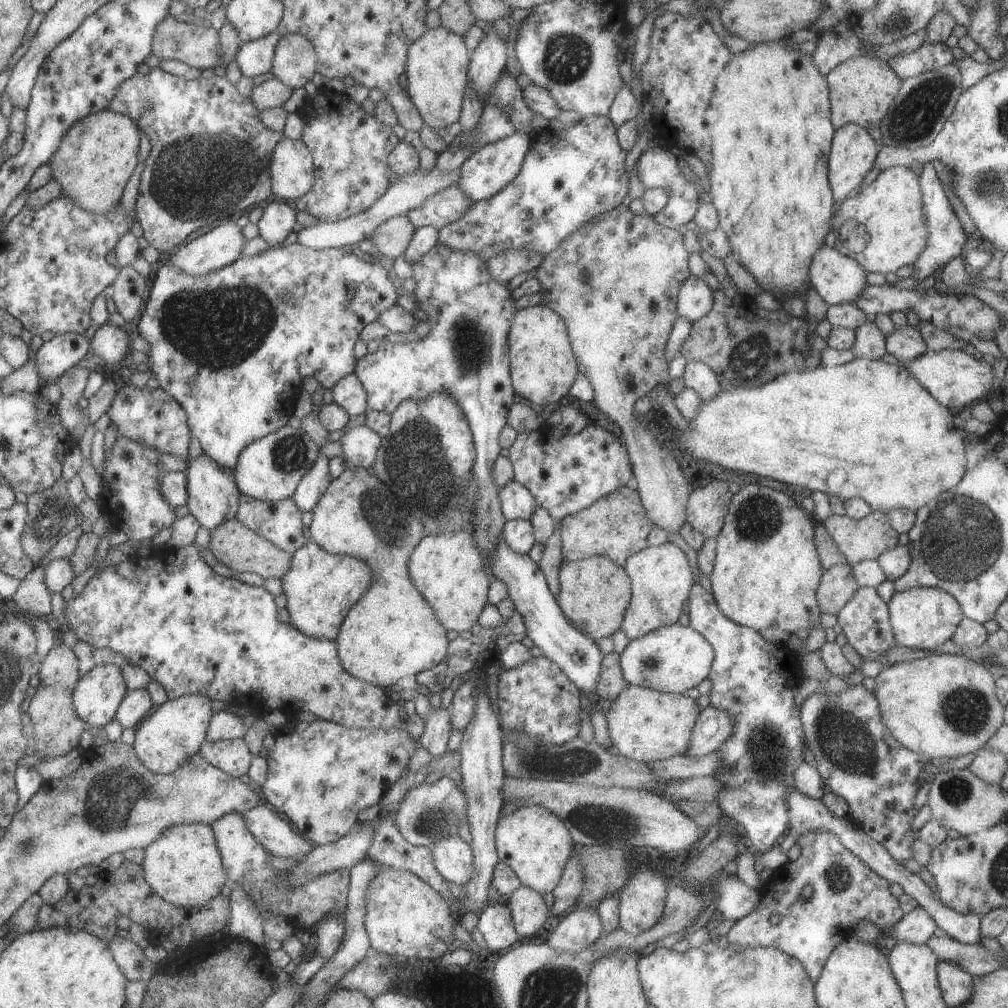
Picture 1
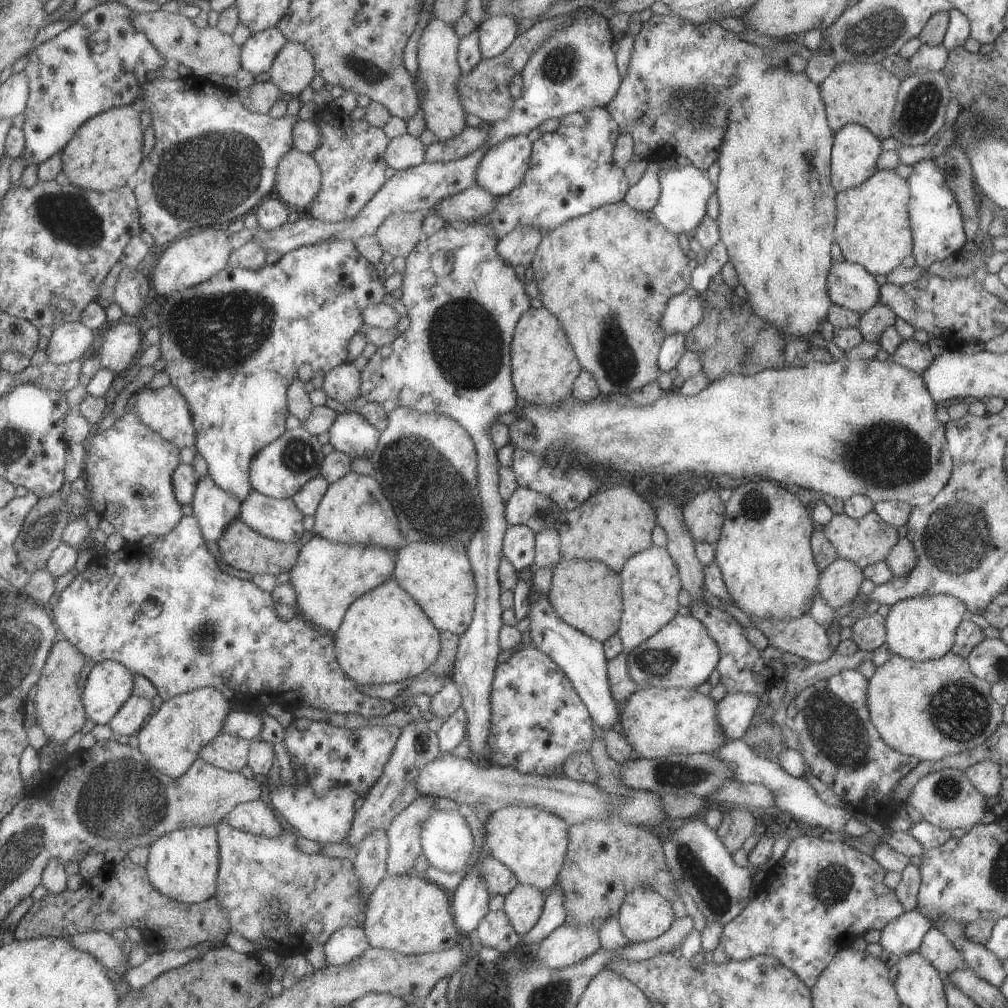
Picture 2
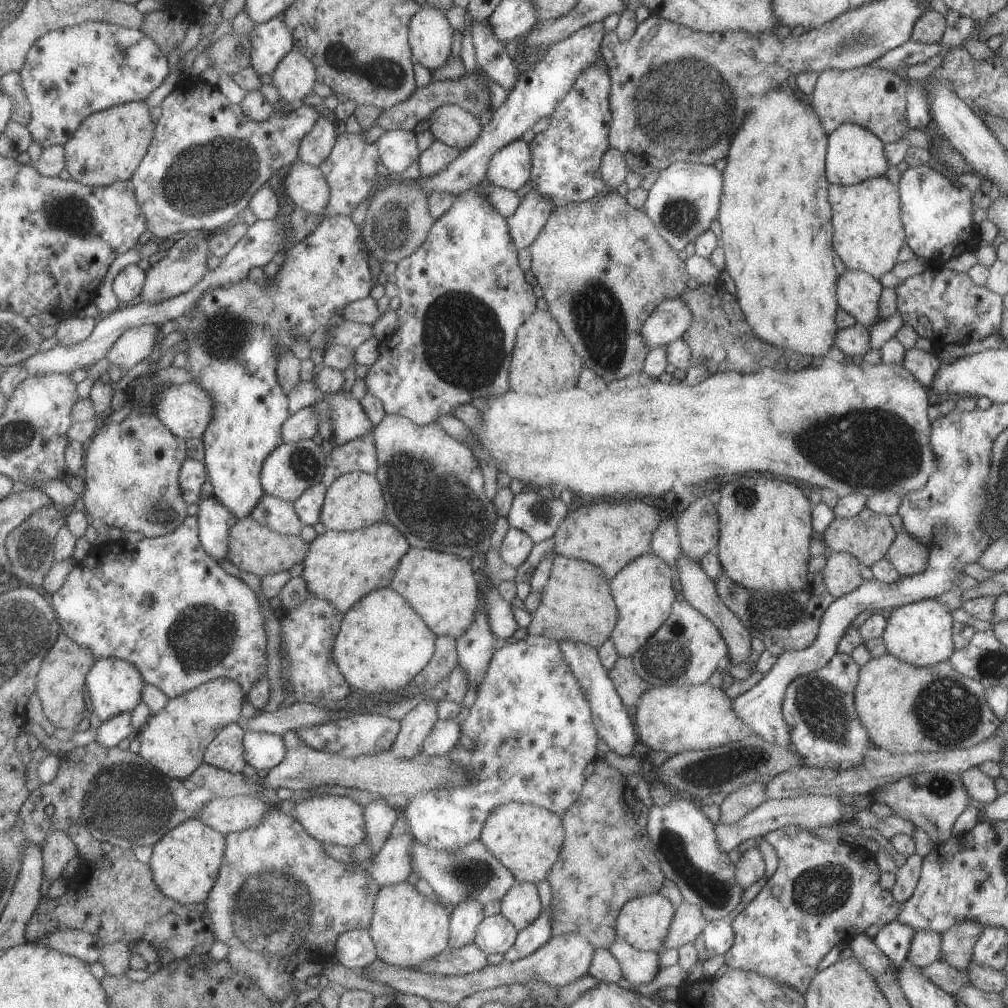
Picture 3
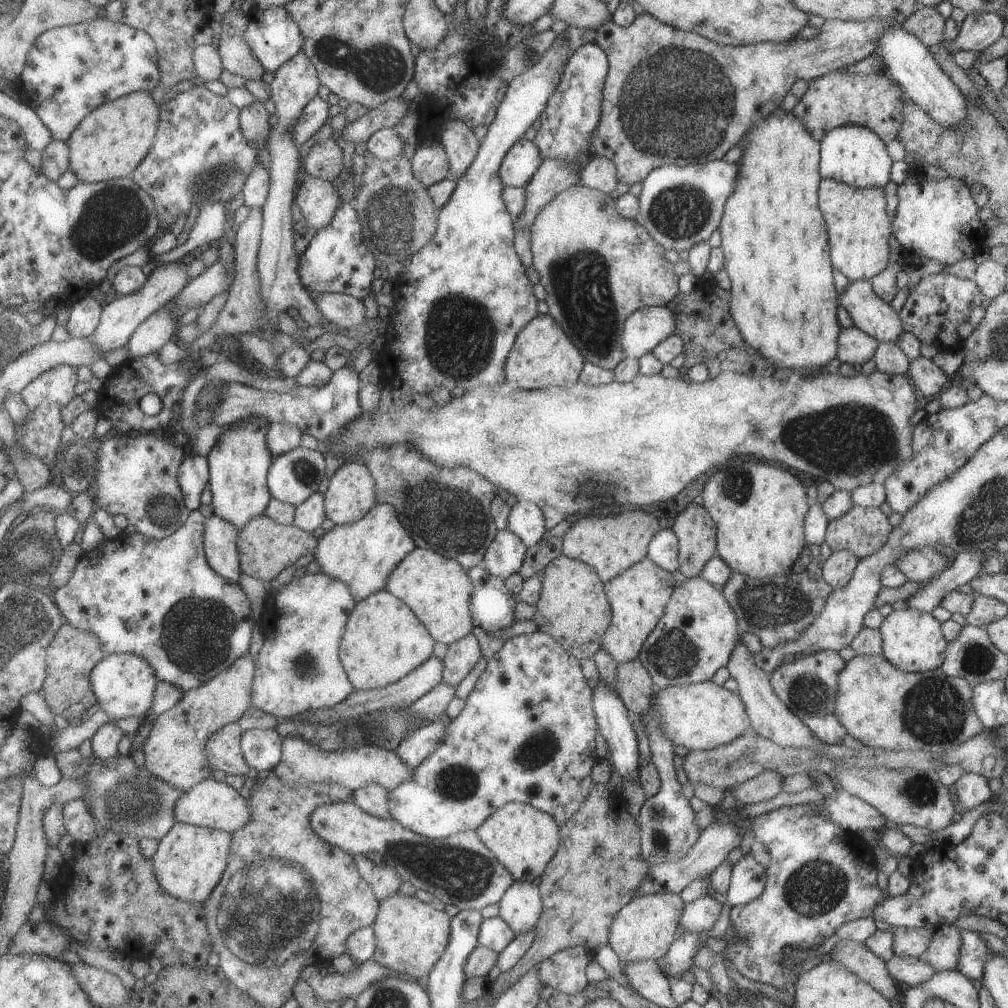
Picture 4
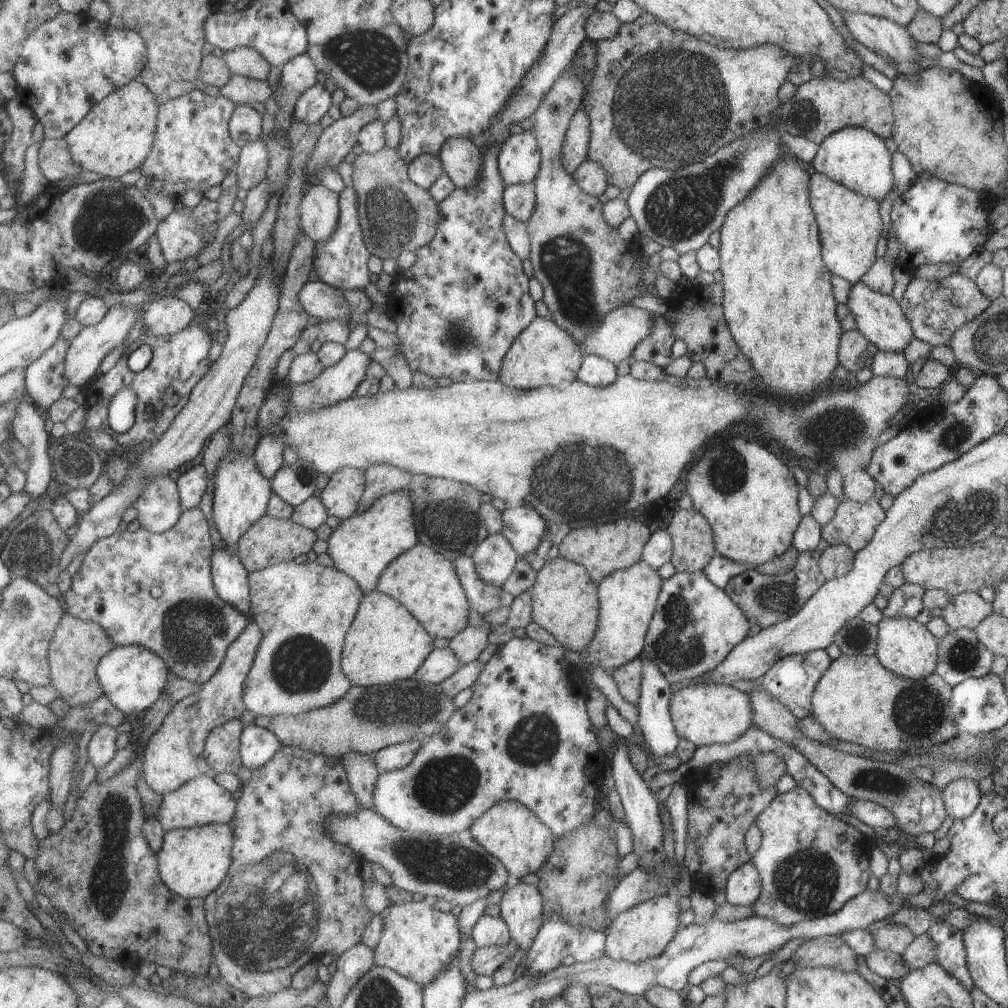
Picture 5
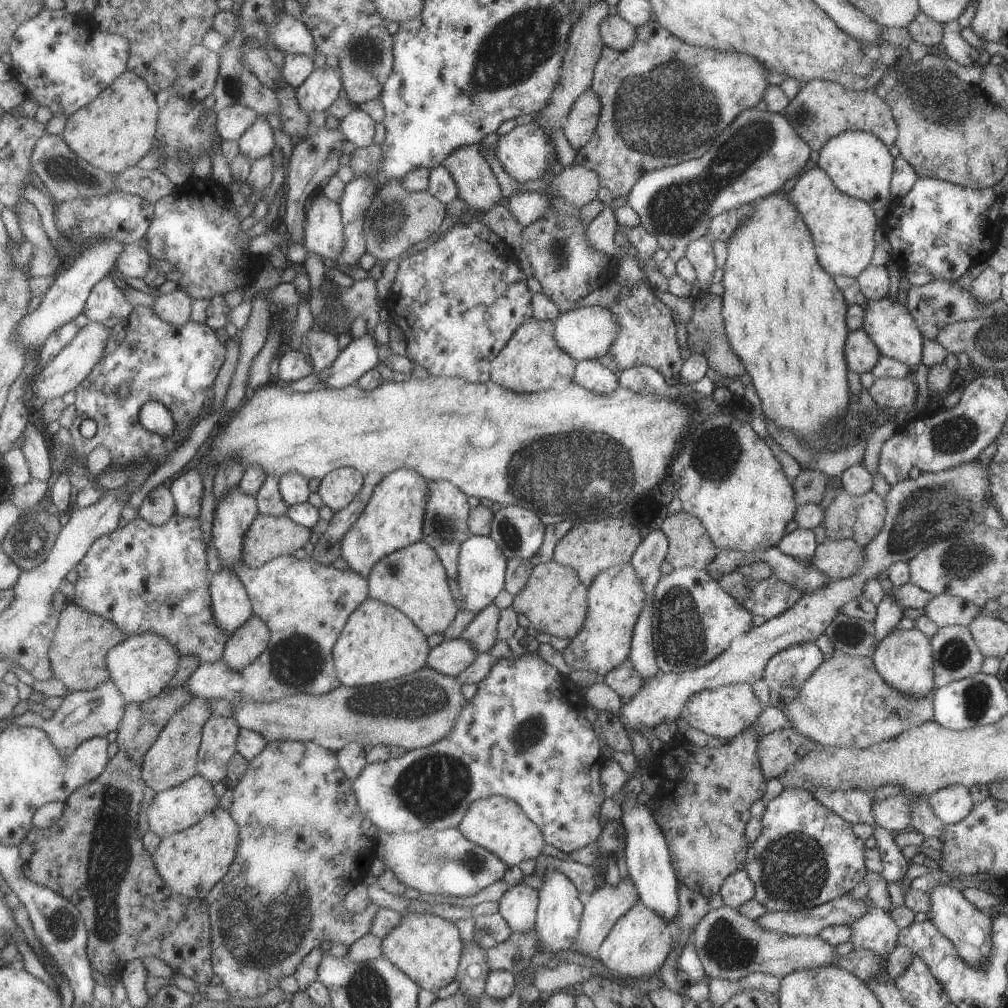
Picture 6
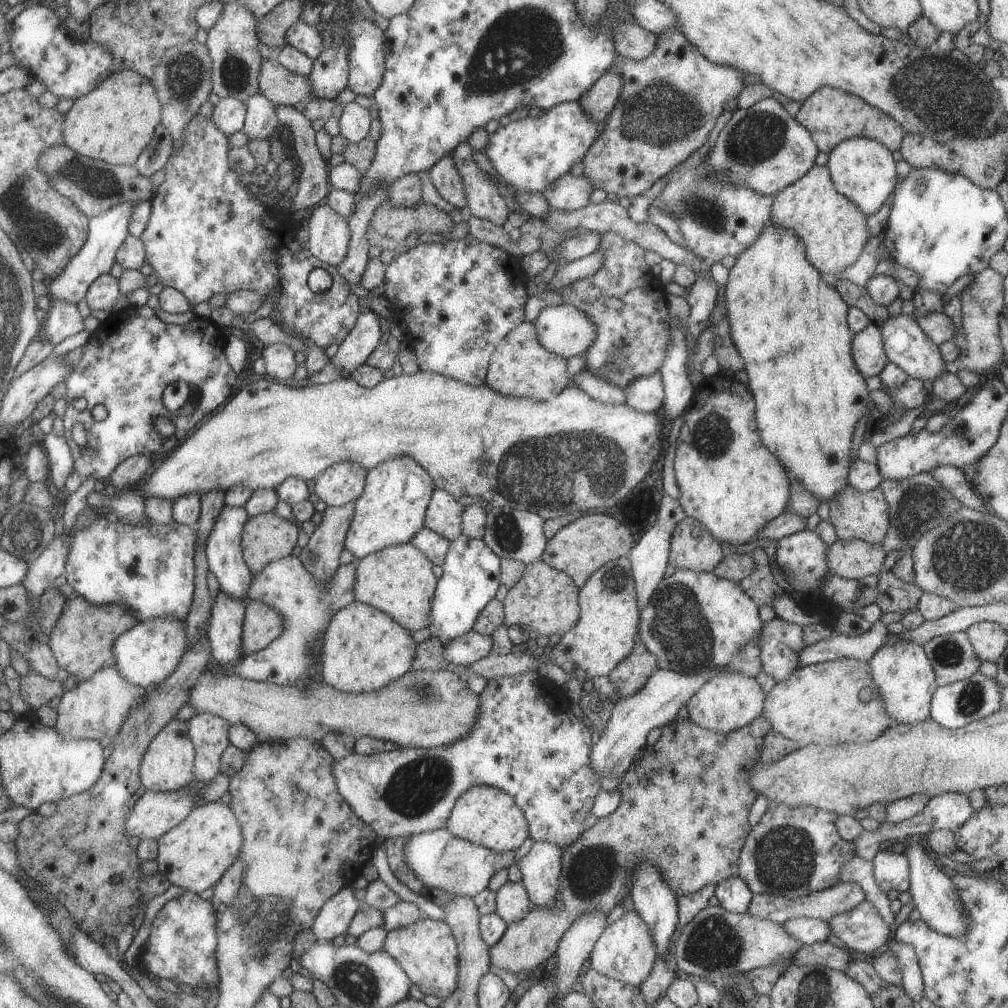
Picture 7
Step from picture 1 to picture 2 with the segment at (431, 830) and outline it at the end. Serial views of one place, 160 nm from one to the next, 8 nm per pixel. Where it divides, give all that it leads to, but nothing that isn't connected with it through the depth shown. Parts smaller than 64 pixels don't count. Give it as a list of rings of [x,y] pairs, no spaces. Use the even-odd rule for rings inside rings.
[[[417,795],[397,816],[393,817],[386,828],[388,855],[386,874],[398,875],[411,873],[415,858],[422,853],[420,830],[422,824],[436,809],[433,795]]]

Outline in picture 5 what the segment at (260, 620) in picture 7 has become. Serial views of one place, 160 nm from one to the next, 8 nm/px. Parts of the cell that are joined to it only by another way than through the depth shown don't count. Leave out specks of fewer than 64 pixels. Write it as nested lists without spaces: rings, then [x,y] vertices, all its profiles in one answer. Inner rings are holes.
[[[248,622],[225,650],[223,662],[213,676],[201,685],[197,692],[172,704],[171,711],[165,716],[161,726],[153,732],[143,749],[142,776],[153,792],[163,796],[195,776],[206,775],[211,779],[216,776],[202,756],[205,738],[219,724],[238,719],[245,712],[241,700],[243,682],[251,669],[262,636],[263,630],[259,629],[255,622]]]

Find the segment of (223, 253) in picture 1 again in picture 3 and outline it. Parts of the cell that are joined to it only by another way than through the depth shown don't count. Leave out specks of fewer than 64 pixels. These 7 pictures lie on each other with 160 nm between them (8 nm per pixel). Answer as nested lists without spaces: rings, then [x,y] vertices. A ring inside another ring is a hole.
[[[202,232],[177,235],[168,242],[165,252],[144,271],[144,283],[138,300],[157,303],[187,292],[208,271],[209,234]]]

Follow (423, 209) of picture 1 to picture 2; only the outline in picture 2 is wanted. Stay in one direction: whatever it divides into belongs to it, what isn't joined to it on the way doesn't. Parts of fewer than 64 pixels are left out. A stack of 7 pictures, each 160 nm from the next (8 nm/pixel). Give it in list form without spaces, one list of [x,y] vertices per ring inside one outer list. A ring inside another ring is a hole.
[[[477,186],[464,188],[460,193],[452,194],[437,202],[432,210],[445,222],[475,221],[494,207],[497,197]]]

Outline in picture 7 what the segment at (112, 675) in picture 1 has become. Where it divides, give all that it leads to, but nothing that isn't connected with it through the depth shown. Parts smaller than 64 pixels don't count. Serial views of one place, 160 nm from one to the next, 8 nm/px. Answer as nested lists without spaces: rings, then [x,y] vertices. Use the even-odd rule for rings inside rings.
[[[155,617],[136,622],[133,628],[122,632],[113,643],[112,653],[118,673],[129,684],[146,691],[163,682],[173,672],[186,649],[184,623],[172,617]]]

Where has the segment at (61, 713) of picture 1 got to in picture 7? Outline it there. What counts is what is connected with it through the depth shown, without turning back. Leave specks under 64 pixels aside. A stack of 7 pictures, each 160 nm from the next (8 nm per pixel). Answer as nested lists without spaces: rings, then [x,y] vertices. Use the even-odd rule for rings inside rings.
[[[77,595],[65,601],[58,621],[47,636],[48,645],[53,648],[52,653],[60,669],[77,682],[86,681],[96,670],[114,665],[113,643],[122,632],[133,628],[135,623],[133,614],[123,607],[89,604]]]

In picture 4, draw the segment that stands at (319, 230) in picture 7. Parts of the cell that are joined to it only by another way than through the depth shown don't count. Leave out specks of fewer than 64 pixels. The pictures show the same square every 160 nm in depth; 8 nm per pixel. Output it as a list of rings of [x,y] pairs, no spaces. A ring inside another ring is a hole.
[[[303,173],[294,202],[306,223],[315,230],[325,228],[333,218],[340,196],[329,181]]]

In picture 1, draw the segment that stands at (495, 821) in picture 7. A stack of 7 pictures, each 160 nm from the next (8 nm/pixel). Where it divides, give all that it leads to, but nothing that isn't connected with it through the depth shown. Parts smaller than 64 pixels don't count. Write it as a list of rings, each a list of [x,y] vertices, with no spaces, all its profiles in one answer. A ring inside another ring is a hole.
[[[539,805],[519,807],[515,812],[499,818],[494,830],[494,845],[499,862],[506,864],[517,875],[521,885],[537,891],[540,895],[552,892],[557,886],[565,863],[573,852],[572,838],[564,822],[553,812]]]

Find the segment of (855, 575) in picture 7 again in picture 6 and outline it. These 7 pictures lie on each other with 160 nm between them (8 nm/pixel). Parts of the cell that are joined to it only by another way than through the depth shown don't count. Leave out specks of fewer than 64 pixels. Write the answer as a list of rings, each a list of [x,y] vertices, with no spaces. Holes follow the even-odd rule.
[[[851,539],[830,541],[816,546],[811,558],[812,566],[820,570],[829,580],[851,576],[863,560],[862,547]]]

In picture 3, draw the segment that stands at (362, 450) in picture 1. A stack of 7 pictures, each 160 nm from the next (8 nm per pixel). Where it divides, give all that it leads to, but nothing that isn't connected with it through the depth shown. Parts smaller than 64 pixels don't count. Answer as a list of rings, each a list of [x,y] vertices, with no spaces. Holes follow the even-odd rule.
[[[340,391],[324,395],[322,402],[312,406],[318,416],[317,433],[333,446],[363,436],[374,426],[360,402],[350,392],[341,394]]]

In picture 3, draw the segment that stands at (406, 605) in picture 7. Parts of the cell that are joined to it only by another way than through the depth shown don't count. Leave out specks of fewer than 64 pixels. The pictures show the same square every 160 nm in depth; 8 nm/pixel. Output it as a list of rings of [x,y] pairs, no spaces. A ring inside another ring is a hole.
[[[409,547],[399,559],[389,586],[411,605],[427,628],[439,635],[459,638],[479,607],[478,586],[470,564],[451,553]]]

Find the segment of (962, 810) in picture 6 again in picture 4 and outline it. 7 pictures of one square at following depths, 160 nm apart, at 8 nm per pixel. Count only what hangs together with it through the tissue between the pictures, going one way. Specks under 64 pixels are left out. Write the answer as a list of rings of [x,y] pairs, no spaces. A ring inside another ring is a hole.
[[[977,773],[963,774],[950,788],[955,802],[960,802],[966,810],[987,802],[993,796],[988,779]]]

